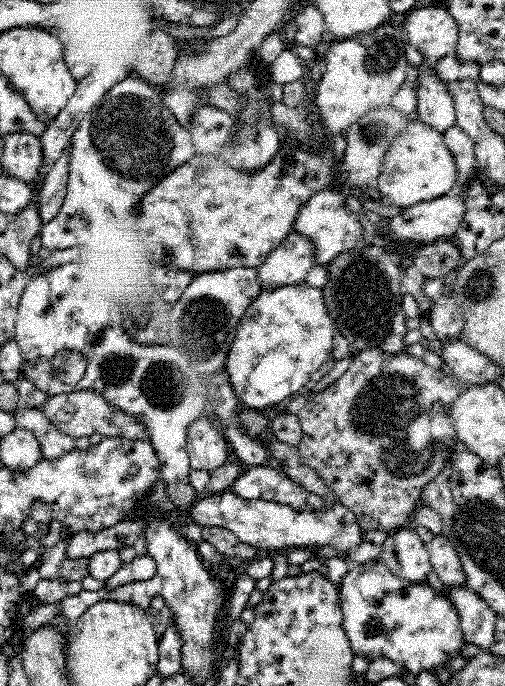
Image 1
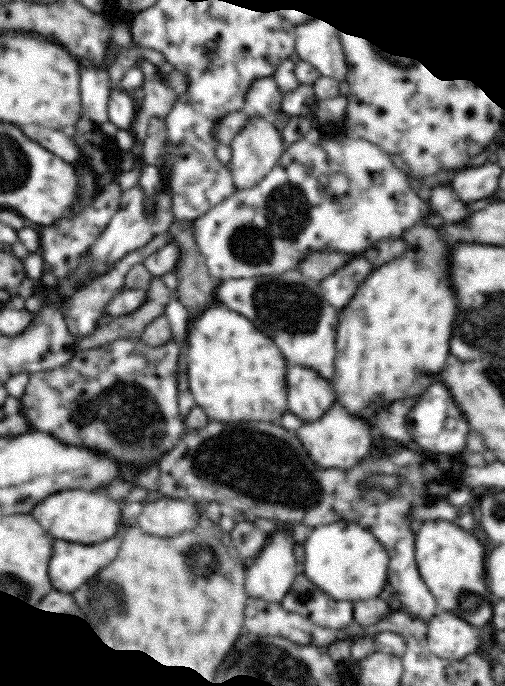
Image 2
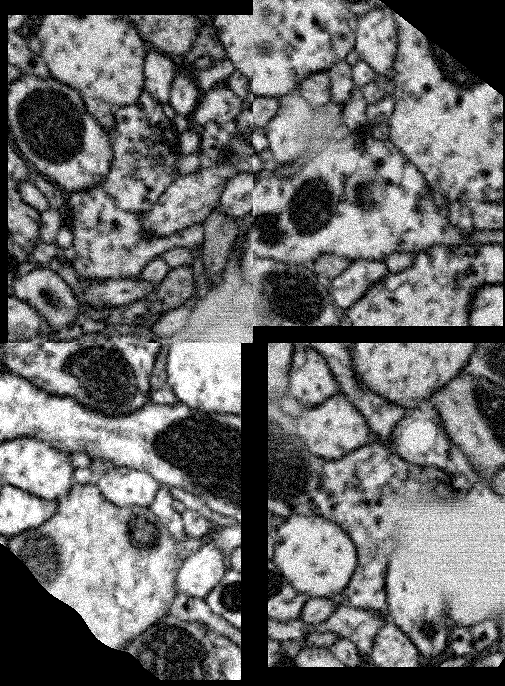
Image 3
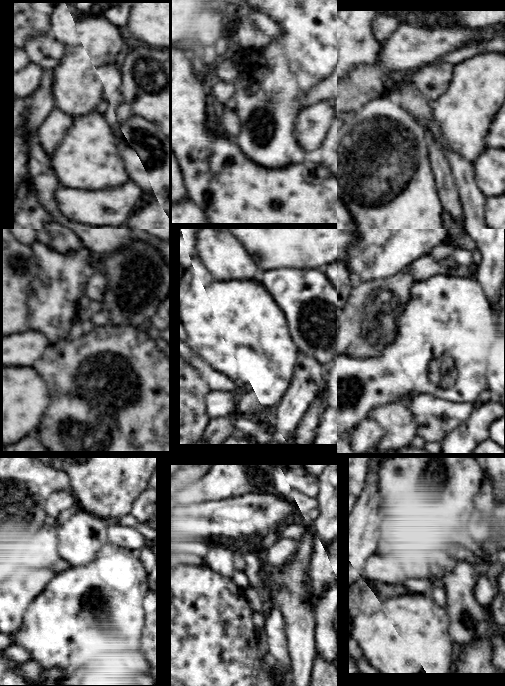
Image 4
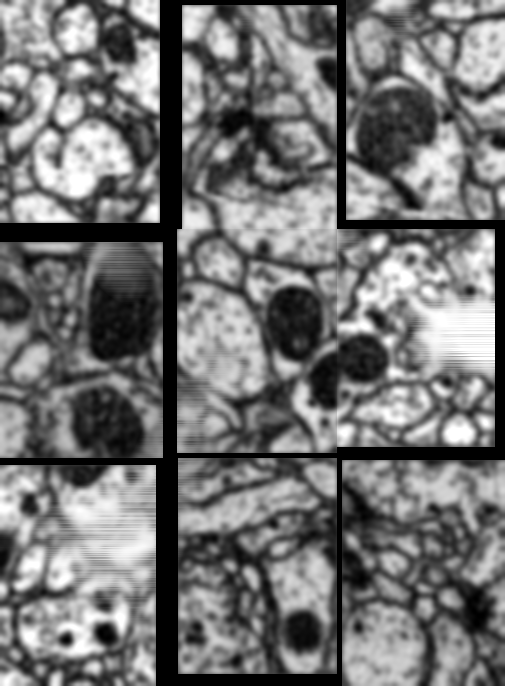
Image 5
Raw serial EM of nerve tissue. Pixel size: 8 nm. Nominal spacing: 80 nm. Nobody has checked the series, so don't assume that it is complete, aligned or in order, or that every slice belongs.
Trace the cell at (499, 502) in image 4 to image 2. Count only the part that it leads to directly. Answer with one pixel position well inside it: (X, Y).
(262, 95)

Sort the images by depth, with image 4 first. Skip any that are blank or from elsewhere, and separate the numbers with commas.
4, 1, 5, 2, 3

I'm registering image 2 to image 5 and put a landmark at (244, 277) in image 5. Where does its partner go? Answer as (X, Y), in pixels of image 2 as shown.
(306, 371)

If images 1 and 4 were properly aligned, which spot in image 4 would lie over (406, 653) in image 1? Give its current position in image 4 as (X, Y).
(79, 640)

